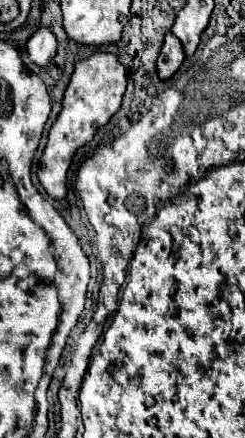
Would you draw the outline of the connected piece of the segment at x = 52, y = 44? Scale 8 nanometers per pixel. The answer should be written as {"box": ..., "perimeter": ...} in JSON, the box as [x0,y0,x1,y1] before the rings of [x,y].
{"box":[26,28,56,66],"perimeter":[[[40,28],[38,32],[34,32],[26,42],[26,52],[34,64],[46,66],[56,56],[56,36],[52,34],[52,30]]]}

